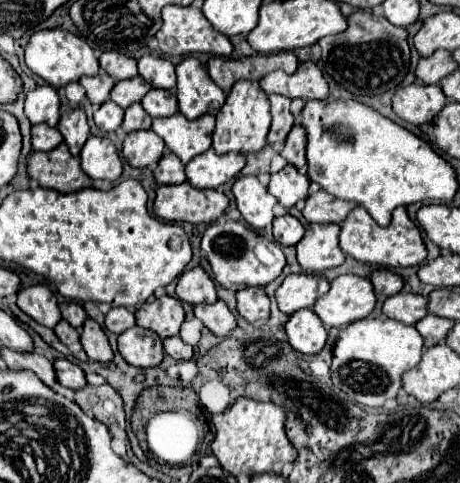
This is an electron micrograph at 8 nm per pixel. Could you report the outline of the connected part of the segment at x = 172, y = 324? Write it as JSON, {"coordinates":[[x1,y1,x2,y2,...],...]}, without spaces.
{"coordinates":[[162,295,154,301,146,301,136,311,136,325,154,331,160,339,178,335,178,329,184,321,184,309,176,297]]}

